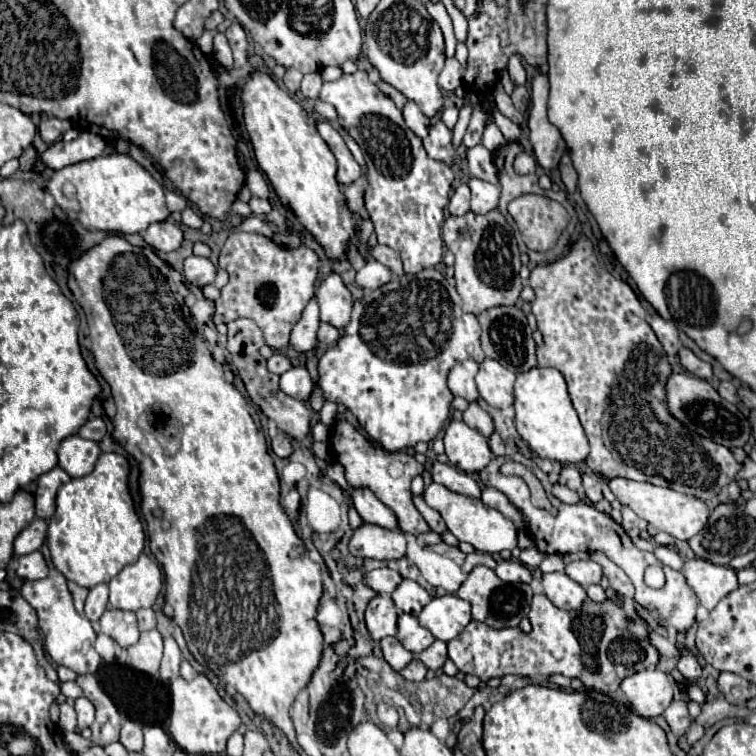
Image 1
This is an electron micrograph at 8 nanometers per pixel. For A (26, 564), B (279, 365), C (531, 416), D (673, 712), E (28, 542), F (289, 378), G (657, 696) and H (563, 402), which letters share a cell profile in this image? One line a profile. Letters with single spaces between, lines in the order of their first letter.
A
B
C H
D
E
F
G

